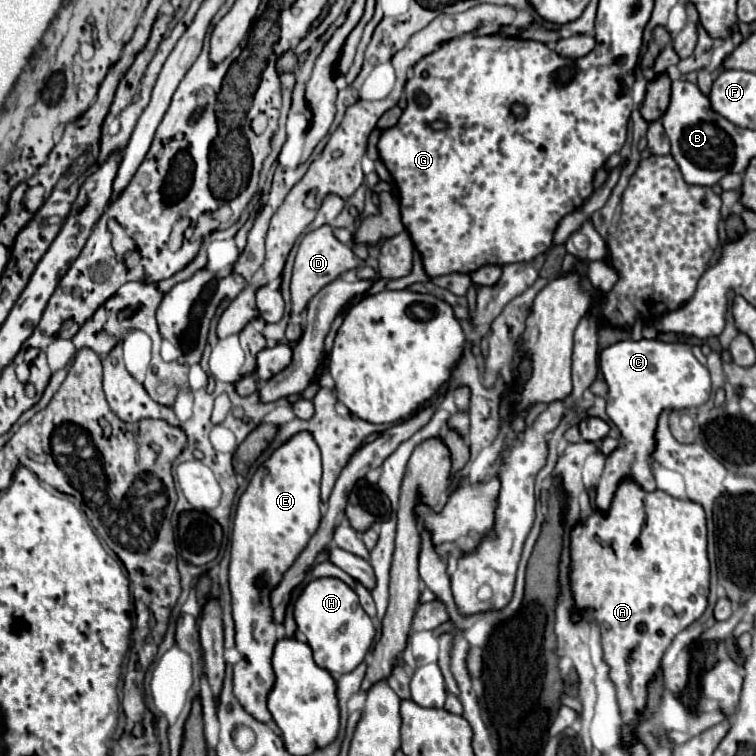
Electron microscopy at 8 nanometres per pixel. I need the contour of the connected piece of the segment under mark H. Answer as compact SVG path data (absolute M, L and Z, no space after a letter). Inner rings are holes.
M336 578L312 580L294 604L294 618L298 630L308 638L316 664L334 674L352 672L364 660L376 636L376 628L360 608L356 592Z

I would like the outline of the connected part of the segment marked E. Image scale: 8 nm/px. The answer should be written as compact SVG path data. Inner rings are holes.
M300 432L280 446L264 466L260 466L236 508L230 592L236 624L236 650L240 652L240 660L234 664L233 693L242 708L264 724L272 720L266 698L274 686L272 650L278 642L270 594L298 554L306 548L320 524L320 476L320 450L308 432Z

